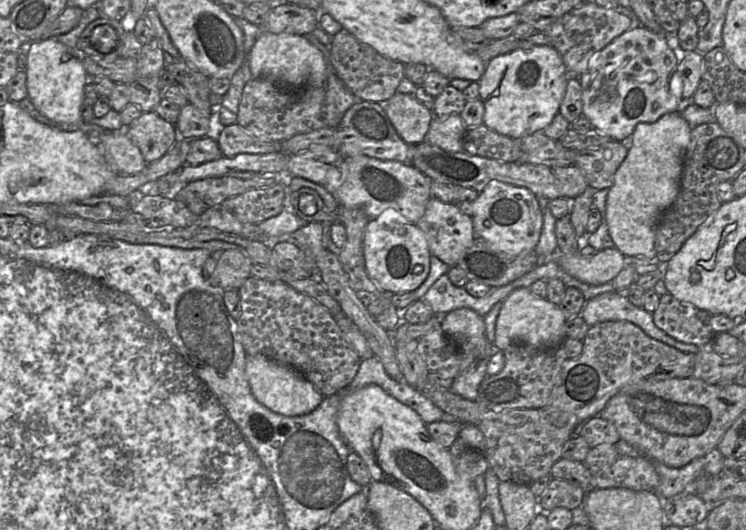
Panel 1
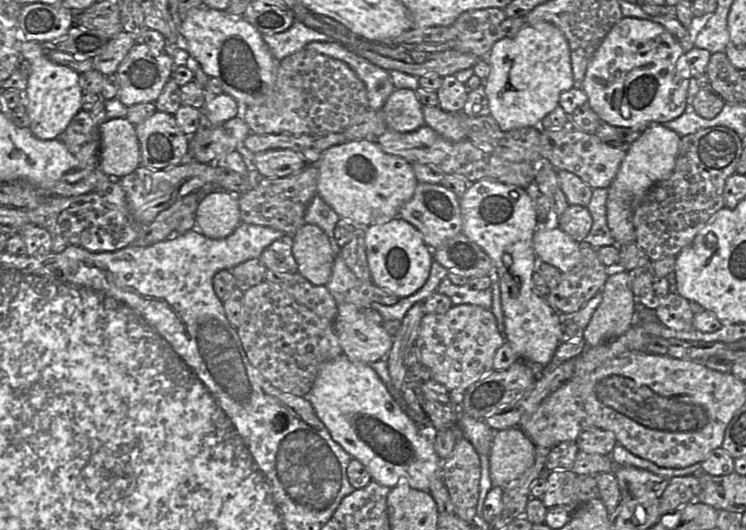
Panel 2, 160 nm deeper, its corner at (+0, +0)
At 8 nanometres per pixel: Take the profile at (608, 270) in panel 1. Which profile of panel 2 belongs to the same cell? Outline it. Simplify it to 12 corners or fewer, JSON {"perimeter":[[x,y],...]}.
{"perimeter":[[558,227],[536,229],[536,257],[561,273],[581,262],[579,242]]}

